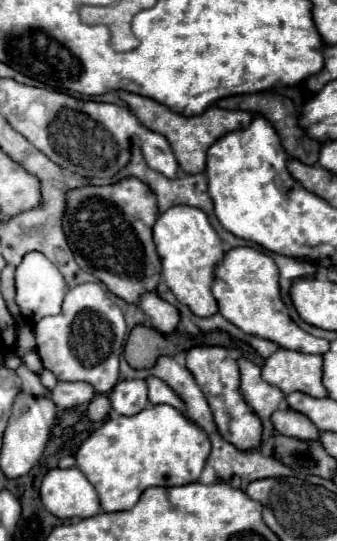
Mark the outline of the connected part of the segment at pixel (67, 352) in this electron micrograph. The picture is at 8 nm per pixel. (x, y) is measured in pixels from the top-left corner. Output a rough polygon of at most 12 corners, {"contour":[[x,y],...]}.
{"contour":[[94,282],[34,326],[58,380],[108,394],[126,322]]}

